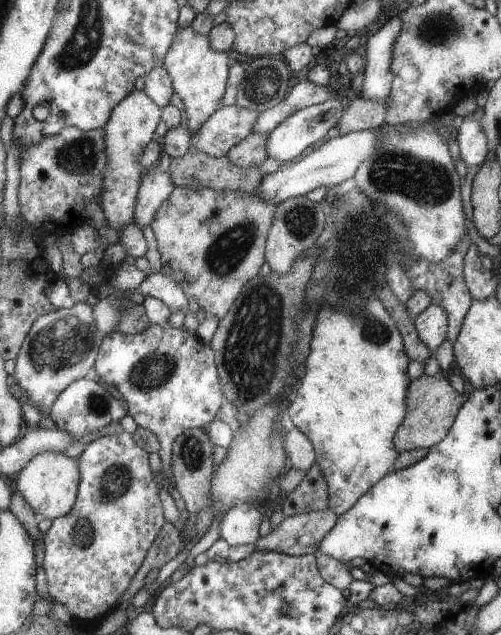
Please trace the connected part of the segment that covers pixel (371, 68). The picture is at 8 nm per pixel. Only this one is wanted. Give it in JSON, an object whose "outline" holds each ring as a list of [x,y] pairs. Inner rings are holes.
{"outline":[[[393,16],[367,41],[367,63],[361,75],[364,99],[386,99],[391,94],[391,84],[395,78],[391,69],[391,58],[396,37],[403,30],[401,16]]]}

